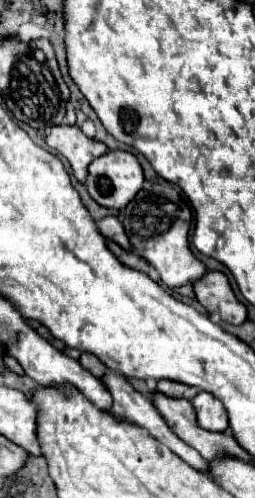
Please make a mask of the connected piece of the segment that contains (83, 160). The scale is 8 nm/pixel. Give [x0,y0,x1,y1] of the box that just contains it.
[45,126,107,182]

